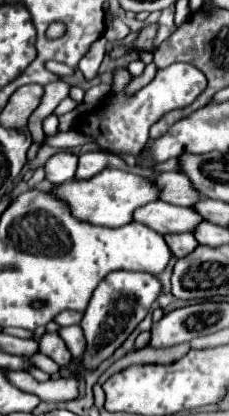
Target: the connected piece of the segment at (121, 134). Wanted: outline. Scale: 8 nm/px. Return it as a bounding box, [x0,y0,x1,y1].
[79,63,205,157]

